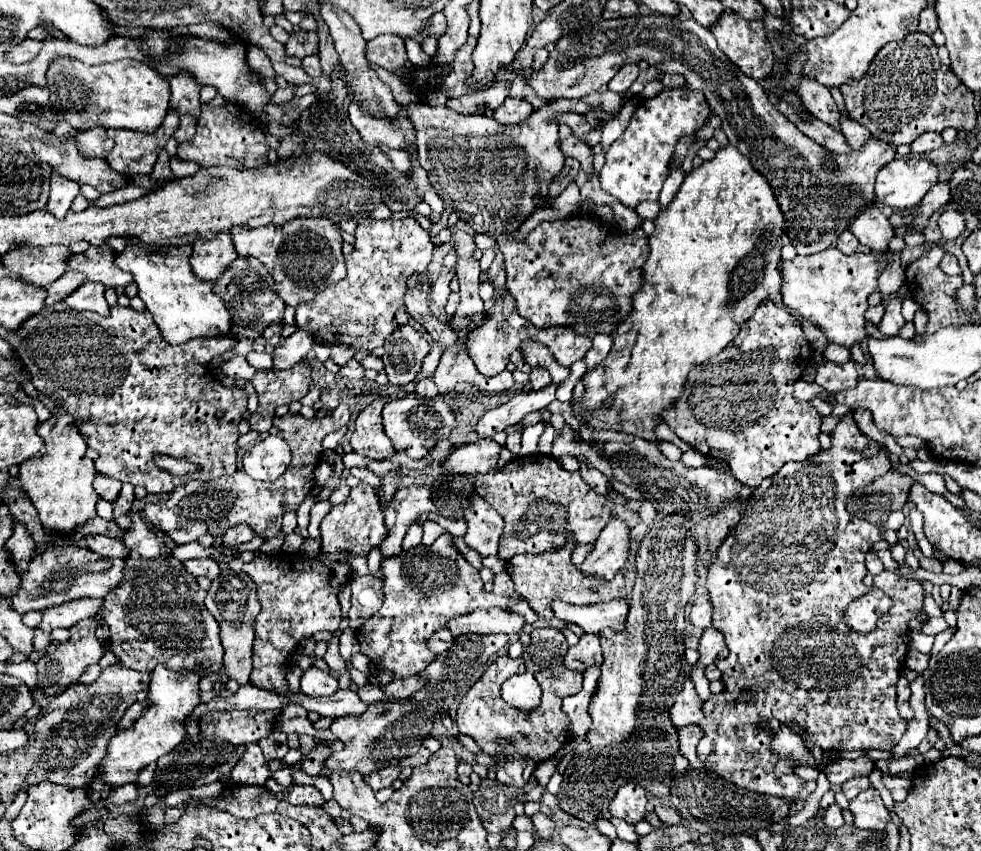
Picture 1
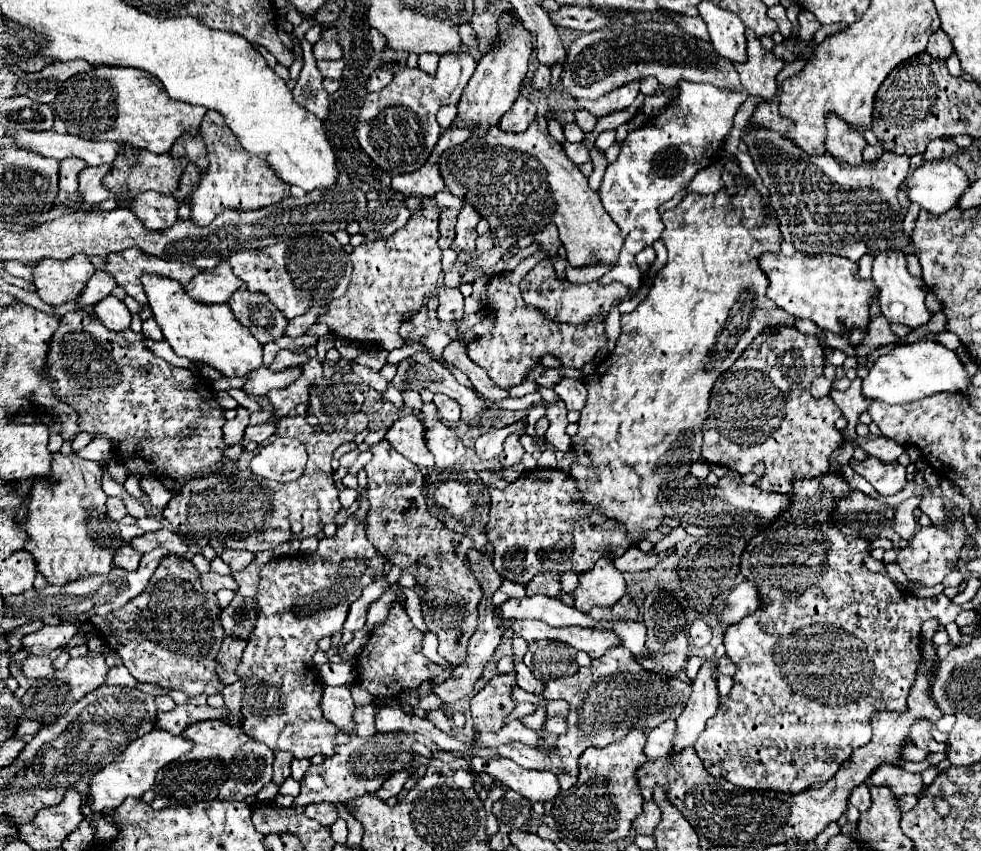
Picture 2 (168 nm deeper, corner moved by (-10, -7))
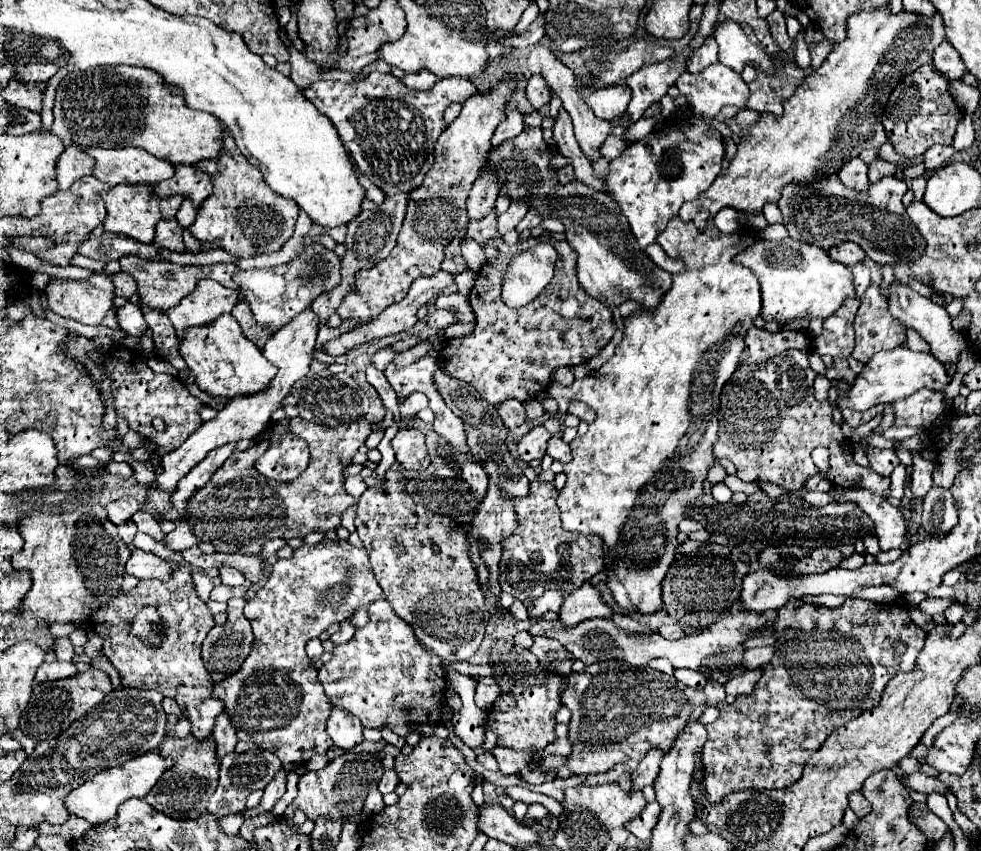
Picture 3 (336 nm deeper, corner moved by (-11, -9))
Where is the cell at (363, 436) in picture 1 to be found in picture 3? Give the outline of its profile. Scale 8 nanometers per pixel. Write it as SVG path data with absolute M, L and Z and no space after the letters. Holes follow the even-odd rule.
M390 469L386 471L384 483L368 487L358 499L356 531L370 555L374 575L398 617L402 617L414 629L414 635L430 645L440 659L468 661L484 639L490 611L482 587L478 585L478 571L470 561L470 543L462 527L452 519L444 523L434 513L418 507L406 491L406 477L400 471Z

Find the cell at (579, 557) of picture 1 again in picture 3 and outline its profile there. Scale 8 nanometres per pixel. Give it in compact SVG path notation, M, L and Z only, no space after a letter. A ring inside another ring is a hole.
M546 591L542 597L538 597L538 601L534 601L534 607L530 609L530 617L536 617L536 615L542 615L546 611L558 611L562 601L566 599L568 593L562 593L562 591Z

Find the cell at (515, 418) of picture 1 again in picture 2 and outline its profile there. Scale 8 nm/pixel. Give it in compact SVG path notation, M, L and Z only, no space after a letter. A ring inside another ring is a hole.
M515 423L503 429L489 429L487 433L483 433L477 441L475 441L475 453L479 455L479 459L489 461L501 455L503 451L503 441L507 435L511 433L521 433L525 429L525 423Z

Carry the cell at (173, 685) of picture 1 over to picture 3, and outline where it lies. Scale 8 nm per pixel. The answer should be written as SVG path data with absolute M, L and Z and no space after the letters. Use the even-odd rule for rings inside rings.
M154 749L154 753L142 753L118 767L104 769L102 773L98 773L96 777L92 777L84 785L80 785L78 789L70 791L70 795L66 799L66 809L68 809L68 813L74 813L74 815L86 819L92 825L106 823L116 817L118 807L124 801L128 801L132 797L146 797L150 793L150 789L156 785L156 781L160 779L160 775L166 769L170 769L172 765L174 765L174 761L170 761L170 757L162 757L158 753L158 749Z

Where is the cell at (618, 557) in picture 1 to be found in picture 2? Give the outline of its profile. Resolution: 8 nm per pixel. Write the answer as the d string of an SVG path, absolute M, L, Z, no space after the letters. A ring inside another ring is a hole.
M601 559L593 571L579 577L579 585L573 591L573 607L589 613L591 607L613 607L625 595L623 573L613 567L613 559Z

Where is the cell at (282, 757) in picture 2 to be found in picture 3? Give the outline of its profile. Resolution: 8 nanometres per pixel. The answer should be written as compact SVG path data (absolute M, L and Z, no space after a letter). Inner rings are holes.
M280 769L276 775L274 775L274 779L270 781L270 785L266 785L266 789L264 789L264 797L262 797L262 801L260 801L260 805L258 807L254 807L254 809L246 809L244 811L244 815L246 817L252 817L252 815L258 815L258 813L268 813L272 807L274 807L274 803L284 795L284 791L286 791L286 769Z

